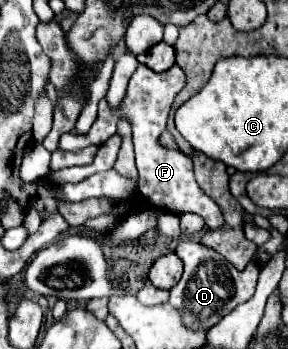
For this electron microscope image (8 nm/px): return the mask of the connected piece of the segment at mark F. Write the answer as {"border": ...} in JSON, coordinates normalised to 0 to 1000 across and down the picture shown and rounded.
{"border":[[[486,183],[451,223],[438,275],[417,292],[417,304],[382,309],[368,278],[354,281],[340,298],[340,338],[333,338],[326,361],[313,367],[313,378],[299,390],[215,390],[201,407],[201,424],[229,430],[229,436],[278,436],[285,424],[299,424],[313,413],[347,418],[382,390],[403,384],[403,361],[410,361],[417,338],[438,338],[458,361],[472,476],[479,476],[479,499],[486,499],[486,521],[479,521],[486,562],[507,579],[521,579],[521,590],[542,602],[583,602],[604,613],[618,613],[618,607],[625,613],[639,613],[639,607],[694,613],[715,630],[715,648],[729,659],[757,659],[778,648],[778,619],[771,619],[757,585],[715,550],[701,550],[701,539],[674,516],[667,458],[653,447],[639,447],[625,430],[576,430],[549,413],[549,390],[576,372],[590,304],[597,304],[611,269],[632,258],[639,235],[646,235],[646,212],[625,189],[597,189],[590,201],[549,212],[549,206],[528,206],[514,189]]]}

